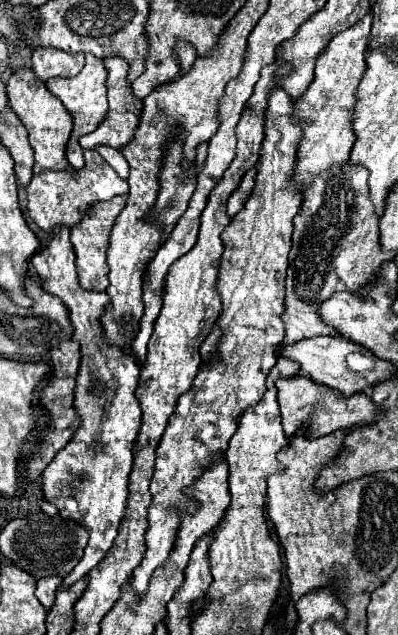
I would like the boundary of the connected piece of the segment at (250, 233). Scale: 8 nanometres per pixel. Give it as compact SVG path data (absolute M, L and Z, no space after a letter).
M274 90L266 110L266 136L260 146L256 188L246 206L220 234L224 254L218 270L218 294L222 302L218 318L218 326L222 330L218 358L222 358L222 362L200 366L190 390L178 398L174 414L170 416L166 432L158 444L156 470L150 484L152 504L148 508L148 548L140 566L134 570L132 580L136 592L144 592L148 588L154 568L168 558L174 546L180 516L176 510L168 508L176 504L180 512L196 510L196 502L188 498L182 488L190 486L196 476L210 466L210 460L224 456L228 440L238 428L240 416L264 396L266 376L276 364L276 348L284 338L284 324L280 316L284 310L284 278L288 268L292 220L302 204L302 194L296 192L292 182L296 166L294 152L302 136L302 128L294 122L292 112L294 102L290 96L284 90Z

